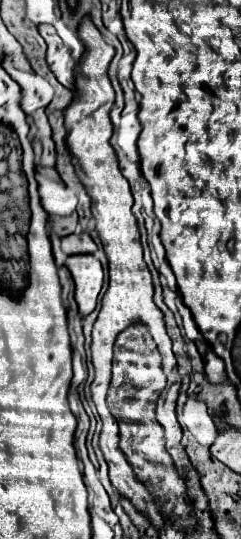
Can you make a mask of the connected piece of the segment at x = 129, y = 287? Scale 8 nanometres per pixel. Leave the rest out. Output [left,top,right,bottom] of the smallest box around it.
[63,16,171,504]

